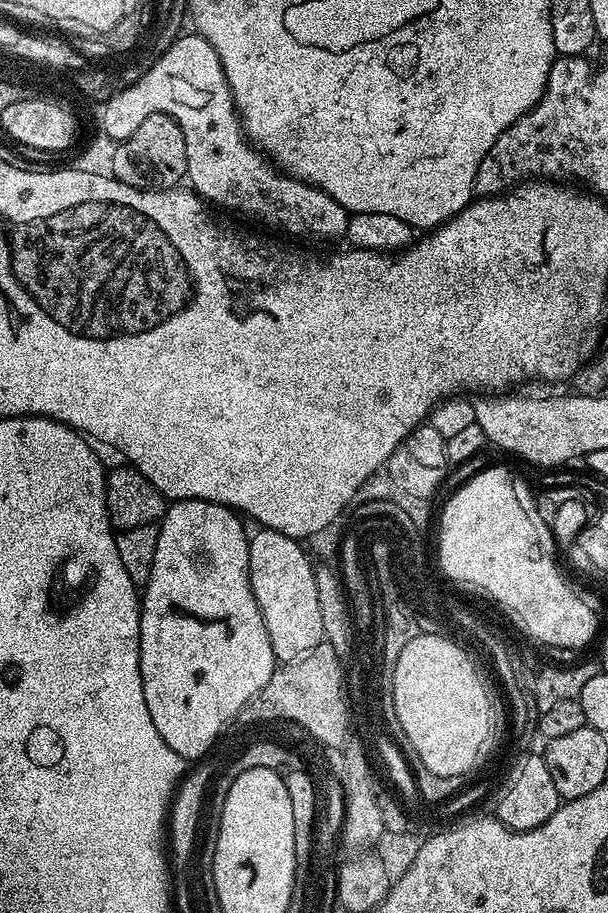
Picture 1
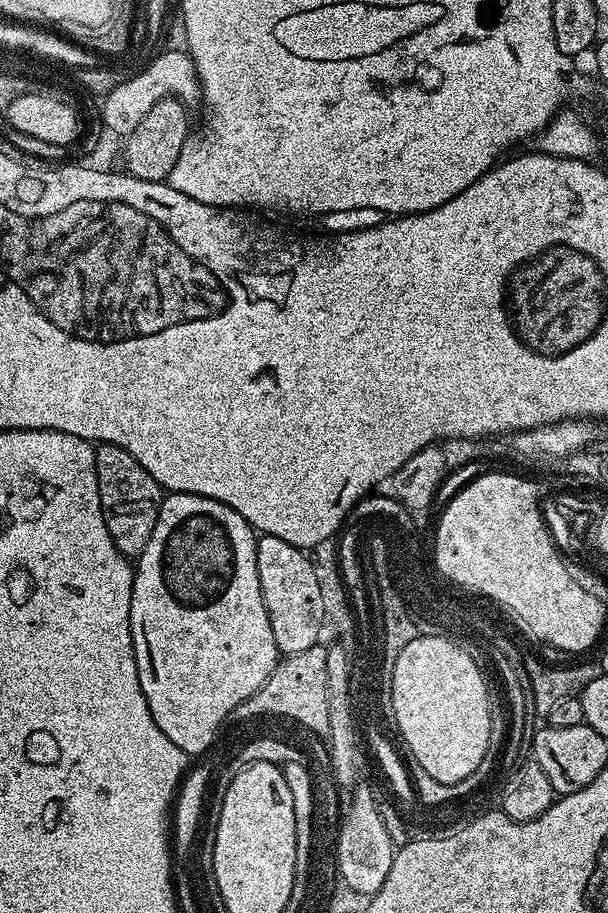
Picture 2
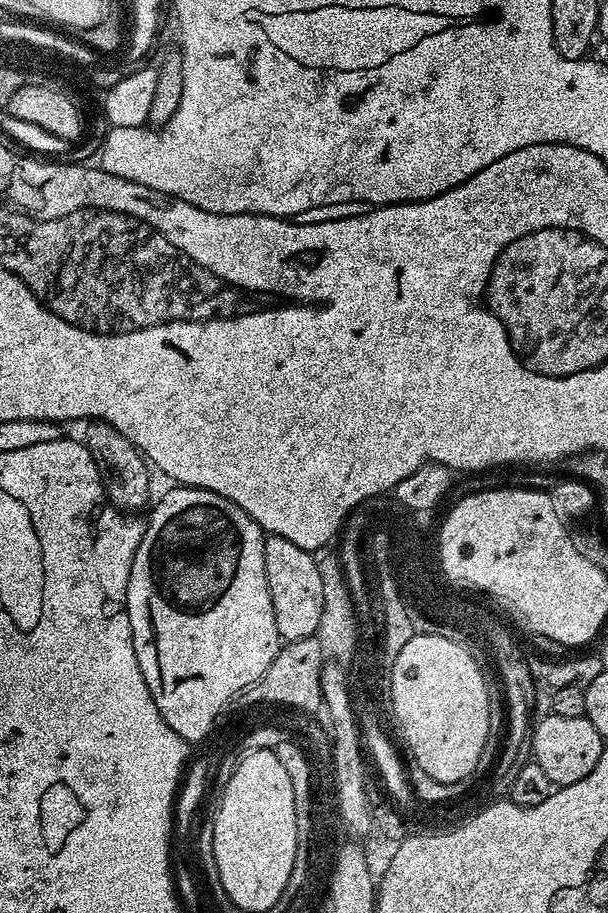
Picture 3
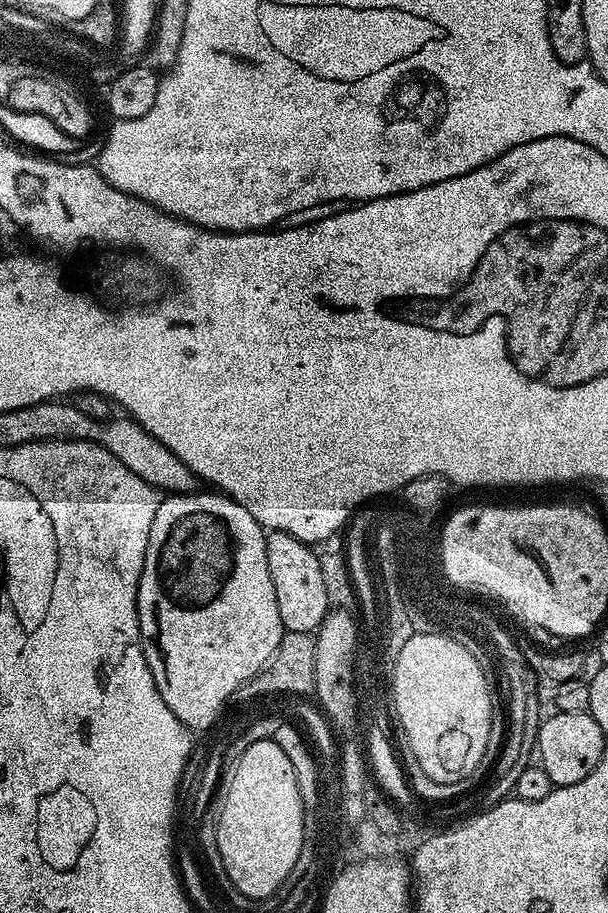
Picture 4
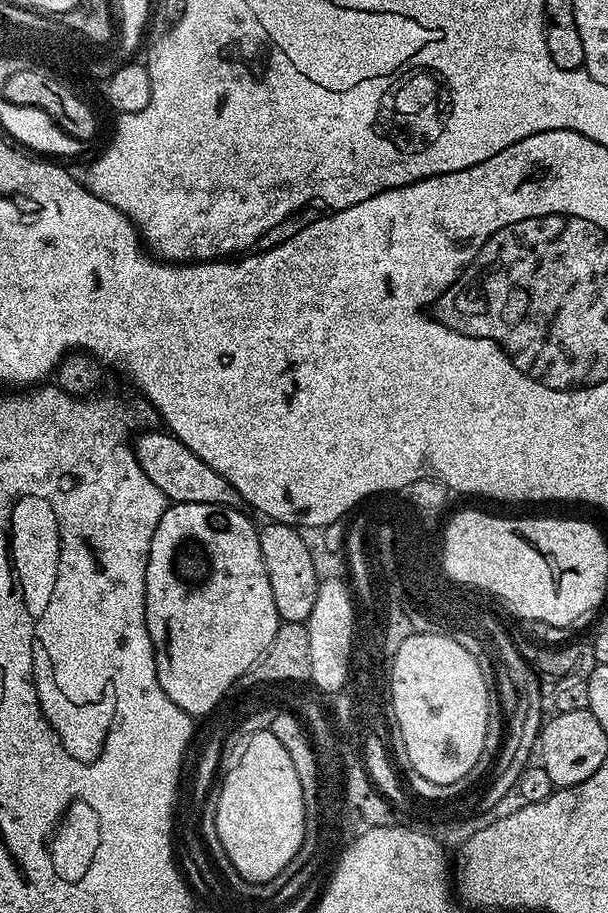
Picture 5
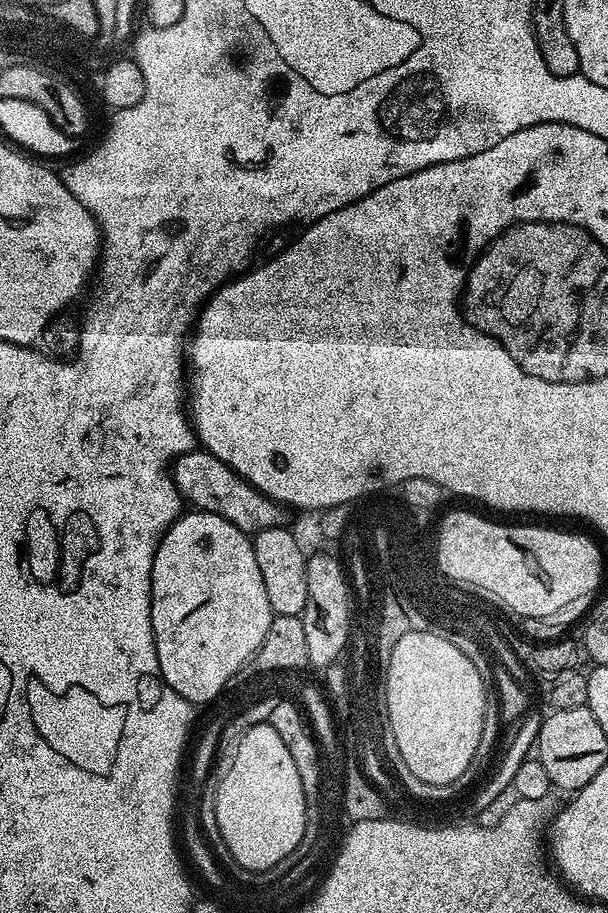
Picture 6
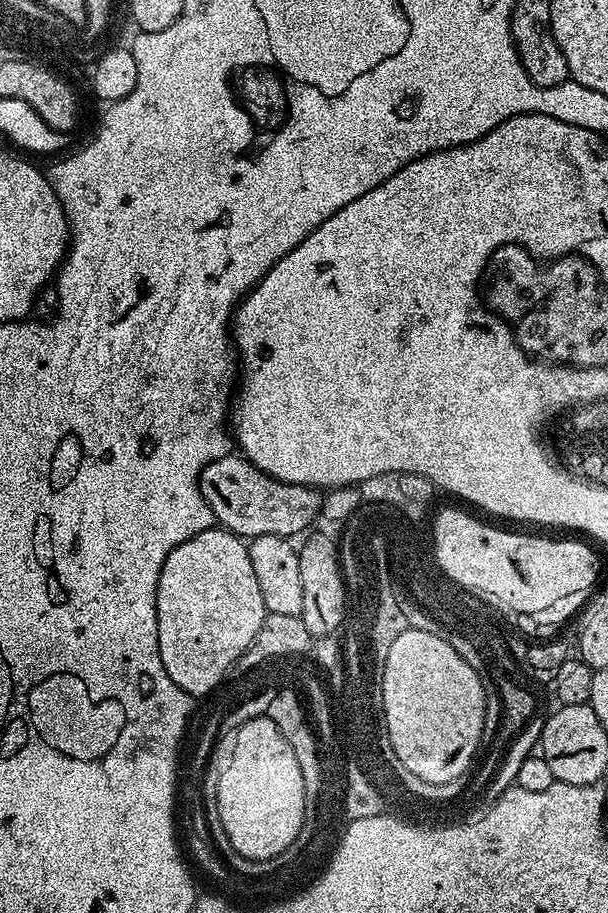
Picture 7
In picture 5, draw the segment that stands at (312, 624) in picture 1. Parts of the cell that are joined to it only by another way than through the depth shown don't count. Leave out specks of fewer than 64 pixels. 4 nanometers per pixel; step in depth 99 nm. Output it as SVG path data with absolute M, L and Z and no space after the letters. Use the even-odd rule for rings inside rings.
M275 522L265 525L265 528L259 529L260 545L262 562L266 562L266 578L270 578L270 594L274 594L274 606L278 606L283 623L303 624L310 618L310 610L314 610L314 598L318 598L321 580L314 572L313 561L300 537L300 529Z

